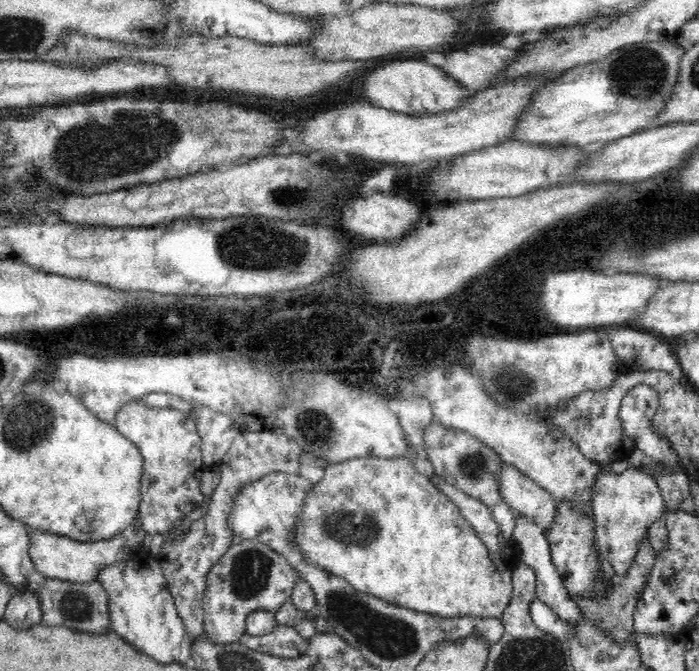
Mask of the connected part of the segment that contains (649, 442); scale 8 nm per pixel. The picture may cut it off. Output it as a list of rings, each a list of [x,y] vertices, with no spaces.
[[[650,385],[634,386],[621,402],[621,409],[618,413],[619,422],[622,425],[623,433],[635,442],[636,448],[642,450],[648,456],[649,462],[668,463],[674,473],[682,473],[683,465],[679,462],[679,456],[673,449],[673,445],[666,435],[654,430],[653,420],[654,413],[659,407],[658,393]]]

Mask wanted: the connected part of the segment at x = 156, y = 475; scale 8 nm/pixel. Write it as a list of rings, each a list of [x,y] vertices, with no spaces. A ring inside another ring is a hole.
[[[142,398],[130,399],[119,407],[113,424],[141,450],[145,458],[139,518],[146,533],[165,535],[177,520],[203,505],[200,478],[206,468],[201,435],[190,416],[174,407],[151,407]]]

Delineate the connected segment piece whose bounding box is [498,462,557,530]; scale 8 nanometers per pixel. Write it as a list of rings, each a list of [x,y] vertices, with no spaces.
[[[502,462],[498,480],[499,493],[503,501],[511,506],[516,518],[534,519],[544,530],[551,526],[557,500],[550,491],[542,488],[509,463]]]

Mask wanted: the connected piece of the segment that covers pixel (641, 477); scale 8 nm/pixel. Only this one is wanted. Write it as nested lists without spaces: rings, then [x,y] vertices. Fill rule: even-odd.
[[[647,465],[644,469],[629,466],[620,474],[600,471],[593,484],[592,501],[600,558],[623,579],[638,554],[642,540],[648,536],[649,526],[667,511],[660,485],[647,470]]]

